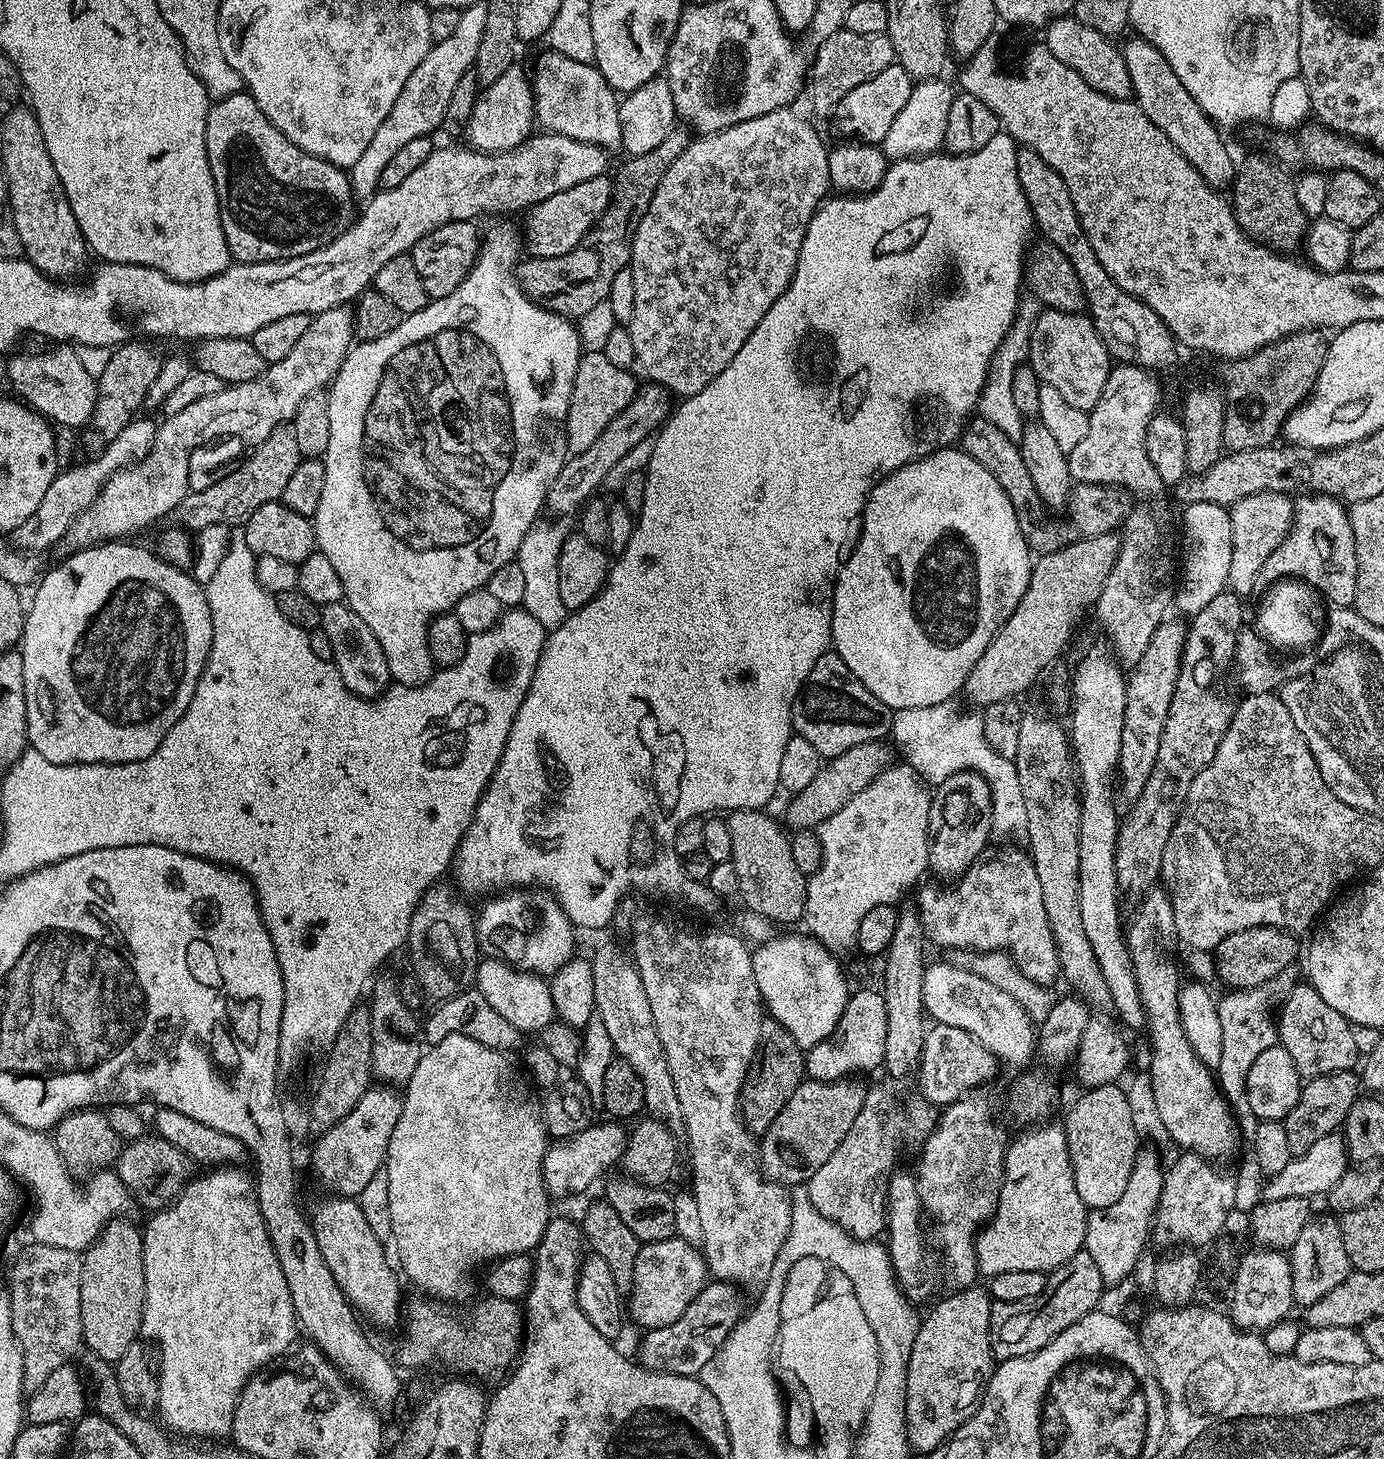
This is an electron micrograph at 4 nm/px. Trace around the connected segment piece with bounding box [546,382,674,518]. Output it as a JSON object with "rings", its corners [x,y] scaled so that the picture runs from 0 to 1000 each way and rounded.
{"rings":[[[470,262],[466,263],[460,268],[460,271],[455,276],[455,278],[452,278],[452,281],[449,281],[449,284],[447,284],[447,286],[444,286],[444,289],[441,289],[441,292],[438,292],[438,295],[435,295],[435,297],[432,297],[432,301],[420,310],[411,312],[408,316],[406,322],[400,328],[400,330],[396,334],[396,341],[395,343],[395,350],[399,350],[402,355],[408,355],[405,354],[410,354],[417,350],[420,347],[428,342],[431,334],[436,330],[440,326],[444,324],[447,317],[449,314],[452,314],[452,311],[455,311],[455,308],[458,308],[458,306],[461,306],[461,303],[469,301],[483,287],[487,280],[487,274],[482,266],[479,266],[478,263]]]}

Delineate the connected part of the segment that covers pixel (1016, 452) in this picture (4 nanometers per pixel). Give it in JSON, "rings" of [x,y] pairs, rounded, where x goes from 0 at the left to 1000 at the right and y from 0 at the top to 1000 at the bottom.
{"rings":[[[702,286],[700,287],[697,294],[695,307],[707,317],[712,319],[712,322],[715,322],[718,328],[721,328],[724,336],[727,336],[734,350],[737,362],[743,370],[743,375],[751,380],[764,377],[769,375],[770,368],[766,368],[766,365],[763,362],[754,362],[755,343],[751,342],[750,336],[747,333],[747,328],[744,326],[744,322],[741,322],[741,317],[738,317],[736,304],[732,300],[730,302],[728,299],[730,298],[726,294],[717,291],[712,287]]]}

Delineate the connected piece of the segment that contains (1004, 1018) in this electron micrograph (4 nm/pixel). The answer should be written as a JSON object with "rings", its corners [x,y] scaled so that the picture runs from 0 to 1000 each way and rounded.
{"rings":[[[685,659],[671,660],[668,666],[667,685],[670,696],[676,701],[698,707],[725,729],[738,731],[749,721],[748,709],[733,710],[733,685],[702,664],[697,665]]]}

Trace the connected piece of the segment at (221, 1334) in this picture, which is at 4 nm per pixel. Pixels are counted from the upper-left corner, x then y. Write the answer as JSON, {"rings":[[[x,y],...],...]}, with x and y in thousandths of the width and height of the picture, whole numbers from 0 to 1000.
{"rings":[[[159,799],[151,803],[153,803],[151,806],[142,805],[138,810],[134,812],[133,816],[127,820],[124,827],[113,830],[111,833],[113,834],[108,838],[107,842],[105,841],[103,844],[104,848],[104,873],[105,873],[103,913],[105,916],[107,915],[113,920],[113,924],[116,926],[114,968],[116,968],[116,971],[115,971],[115,973],[119,979],[124,980],[131,985],[147,986],[150,988],[161,988],[167,982],[171,962],[173,960],[180,946],[190,938],[188,937],[195,934],[196,932],[201,931],[202,929],[204,930],[215,920],[215,905],[211,894],[210,881],[207,881],[207,873],[204,873],[204,870],[201,868],[199,857],[195,851],[192,838],[189,835],[188,822],[185,820],[186,814],[183,807],[173,803],[176,802],[171,799]]]}

